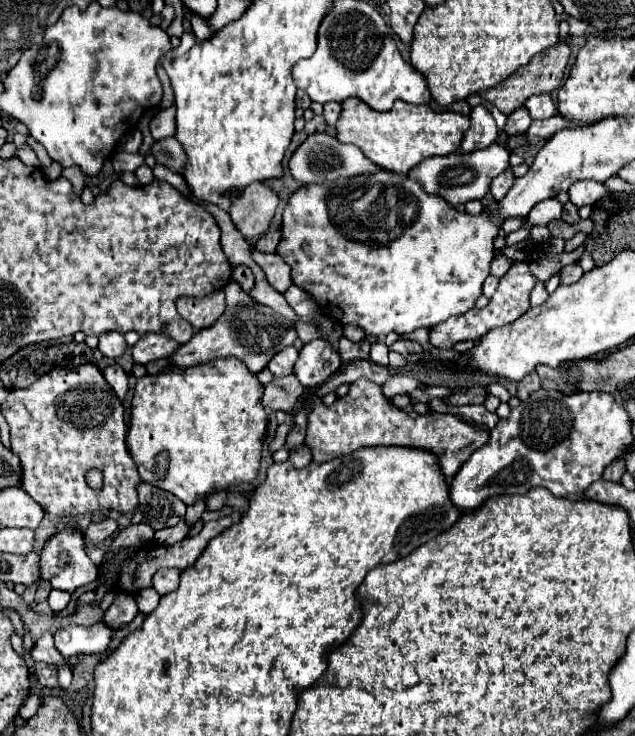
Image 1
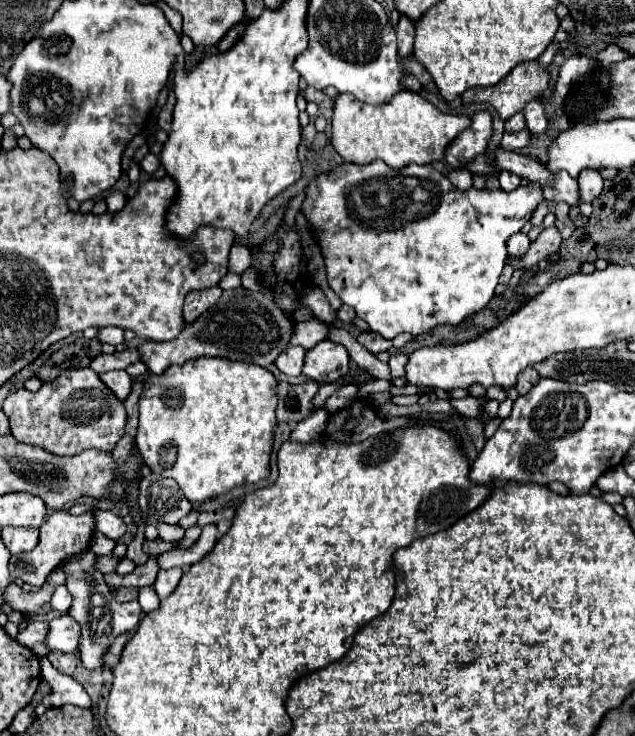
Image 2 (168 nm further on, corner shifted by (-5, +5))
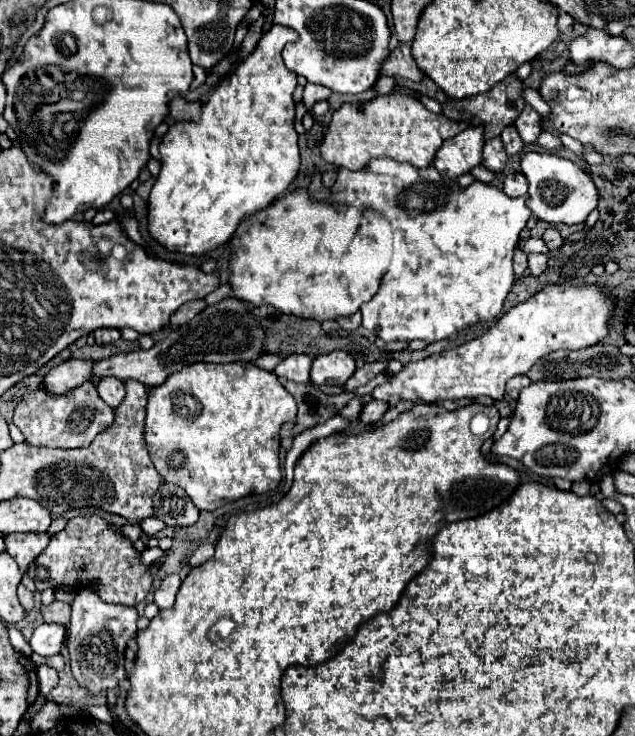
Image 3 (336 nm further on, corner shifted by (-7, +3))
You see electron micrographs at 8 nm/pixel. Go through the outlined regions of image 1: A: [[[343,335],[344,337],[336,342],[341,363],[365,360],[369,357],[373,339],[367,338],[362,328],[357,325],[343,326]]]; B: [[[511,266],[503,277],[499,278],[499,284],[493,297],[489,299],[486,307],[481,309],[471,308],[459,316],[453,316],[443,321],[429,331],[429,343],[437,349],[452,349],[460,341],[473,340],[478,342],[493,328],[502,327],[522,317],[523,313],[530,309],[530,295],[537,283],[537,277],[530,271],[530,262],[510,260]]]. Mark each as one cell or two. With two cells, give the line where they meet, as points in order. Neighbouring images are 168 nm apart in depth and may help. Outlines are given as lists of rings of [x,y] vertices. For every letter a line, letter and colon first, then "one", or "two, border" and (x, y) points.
A: two, border (344, 337), (353, 341), (362, 341), (368, 338)
B: one

